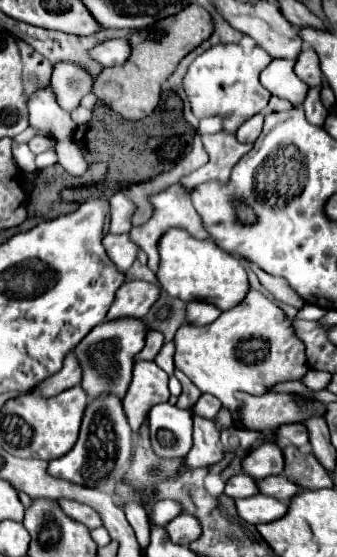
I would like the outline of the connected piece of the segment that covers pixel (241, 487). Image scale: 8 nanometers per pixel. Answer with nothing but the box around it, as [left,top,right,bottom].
[225,474,259,500]

